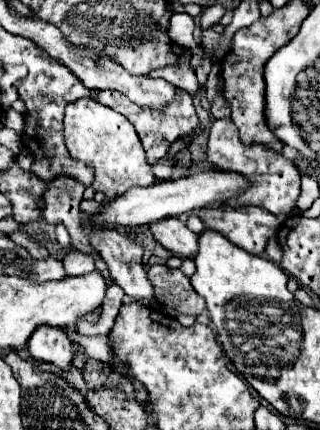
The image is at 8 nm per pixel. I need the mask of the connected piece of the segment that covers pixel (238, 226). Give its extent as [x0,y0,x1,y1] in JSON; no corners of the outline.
[198,207,278,255]

